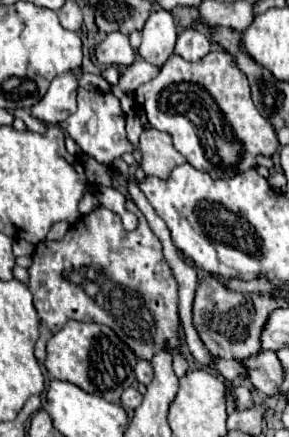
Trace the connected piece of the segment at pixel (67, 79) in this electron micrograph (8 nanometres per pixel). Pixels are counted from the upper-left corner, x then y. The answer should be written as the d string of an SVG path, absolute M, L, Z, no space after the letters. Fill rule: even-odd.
M80 71L74 73L64 73L62 77L56 77L46 95L30 107L30 115L46 125L58 127L68 115L76 111L76 87L78 87L78 75Z

